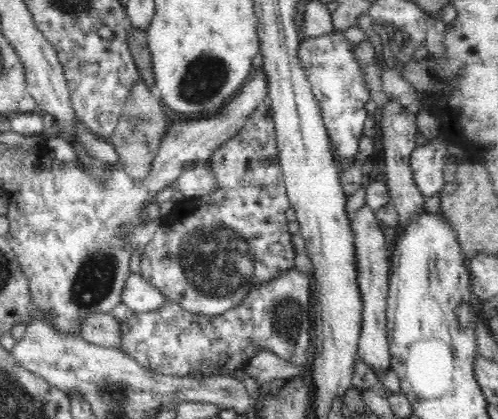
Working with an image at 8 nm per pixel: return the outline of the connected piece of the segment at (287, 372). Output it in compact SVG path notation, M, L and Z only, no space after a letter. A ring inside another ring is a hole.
M272 351L257 352L244 368L244 372L254 378L258 382L258 386L264 386L272 380L286 380L289 381L294 377L306 374L308 370L304 365L294 365L282 357L274 354Z

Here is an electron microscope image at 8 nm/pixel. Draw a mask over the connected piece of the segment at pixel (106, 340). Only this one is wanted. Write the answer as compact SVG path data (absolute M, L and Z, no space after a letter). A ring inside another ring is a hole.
M111 312L88 314L88 318L80 322L78 337L98 346L120 349L120 320Z

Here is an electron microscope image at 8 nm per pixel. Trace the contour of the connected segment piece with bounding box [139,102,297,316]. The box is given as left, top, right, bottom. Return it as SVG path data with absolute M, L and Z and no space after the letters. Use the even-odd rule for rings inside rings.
M268 102L260 103L248 116L243 128L221 144L208 160L207 165L218 181L216 190L196 198L174 201L175 207L162 218L162 225L156 229L141 255L139 275L188 312L206 316L223 314L237 308L258 284L295 268L297 253L288 231L291 204L280 169L275 124L269 107Z

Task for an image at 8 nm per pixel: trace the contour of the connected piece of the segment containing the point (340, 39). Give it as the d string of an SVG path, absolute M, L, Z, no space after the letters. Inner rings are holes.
M322 34L316 38L302 39L298 52L330 137L338 172L352 167L359 149L358 140L364 134L364 124L370 117L364 107L370 102L369 90L355 60L355 47L342 34Z

